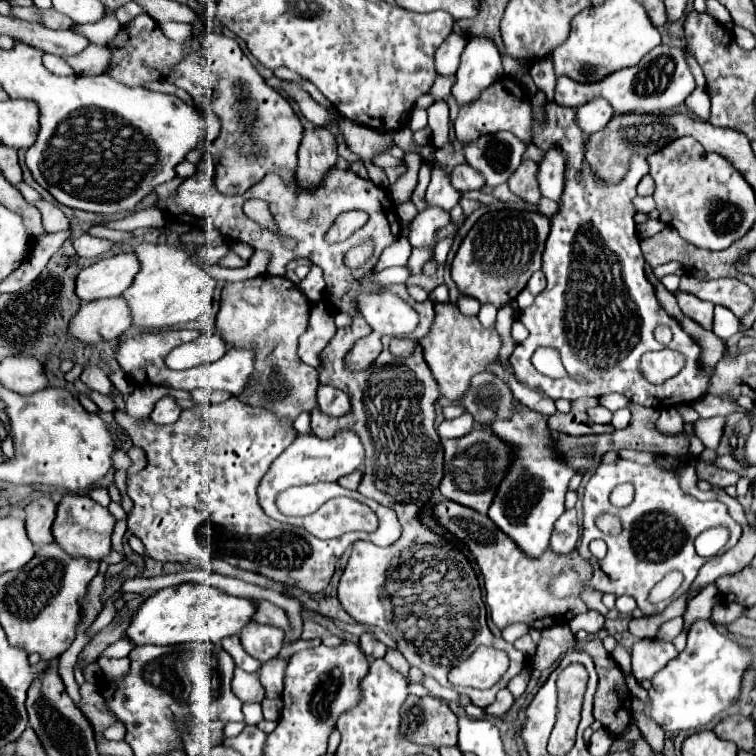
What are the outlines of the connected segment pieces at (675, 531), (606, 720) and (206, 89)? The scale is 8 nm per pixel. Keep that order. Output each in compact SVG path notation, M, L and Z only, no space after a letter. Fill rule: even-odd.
M617 460L613 464L601 464L595 474L589 478L589 482L585 484L585 496L583 496L583 536L581 536L581 544L577 548L581 558L589 558L587 554L587 544L595 538L601 538L607 542L607 556L603 560L599 560L599 568L601 572L609 578L609 580L595 580L595 572L593 578L587 582L581 582L575 576L575 570L563 570L559 576L555 576L555 580L551 580L549 584L549 592L555 598L567 598L567 596L581 596L583 590L591 588L591 590L599 590L599 592L615 592L615 594L627 594L633 596L639 604L639 608L645 610L645 614L653 614L653 612L661 612L665 610L681 592L685 592L691 582L695 580L699 568L707 562L707 558L701 558L695 552L693 540L697 538L697 534L701 534L707 528L713 526L729 526L731 530L731 540L727 542L725 550L733 548L741 534L743 534L743 526L739 522L735 522L727 510L725 504L721 502L701 502L695 496L687 494L681 490L679 484L681 478L681 470L679 468L663 468L653 464L637 464L637 462L627 462L627 460ZM631 482L635 486L635 498L629 506L625 508L615 508L609 502L609 494L615 486ZM603 514L613 514L621 518L621 526L623 530L617 536L609 536L603 534L595 520ZM671 570L683 572L685 580L679 586L679 590L663 600L663 602L649 602L649 592L653 590L653 586L657 582L661 582Z
M591 638L583 650L593 658L599 676L593 716L609 734L621 736L631 726L631 692L625 684L625 674L599 638Z
M207 32L203 48L177 64L167 80L187 90L197 108L211 110L221 118L221 136L207 146L215 166L215 186L221 194L243 194L273 168L297 168L297 148L303 136L301 120L287 98L267 86L233 38Z

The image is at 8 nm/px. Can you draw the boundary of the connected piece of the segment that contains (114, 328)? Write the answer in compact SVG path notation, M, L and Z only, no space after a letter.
M123 296L103 298L81 306L77 316L69 324L69 336L77 338L83 344L97 344L99 340L117 340L121 334L129 330L129 326L131 326L131 310L127 308L127 300L123 300Z

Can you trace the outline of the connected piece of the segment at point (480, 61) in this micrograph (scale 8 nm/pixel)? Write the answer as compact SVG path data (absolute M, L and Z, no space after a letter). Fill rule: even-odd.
M491 36L469 38L455 76L457 82L453 86L453 96L457 104L475 100L483 88L491 86L495 80L499 80L499 76L503 76L501 52Z

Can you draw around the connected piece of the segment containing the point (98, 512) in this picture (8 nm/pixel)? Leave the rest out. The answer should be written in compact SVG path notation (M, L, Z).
M67 494L67 496L63 496L63 500L59 502L59 508L57 508L57 518L53 522L53 540L69 556L101 562L111 552L113 526L115 526L115 518L109 514L107 508L99 506L89 496Z

